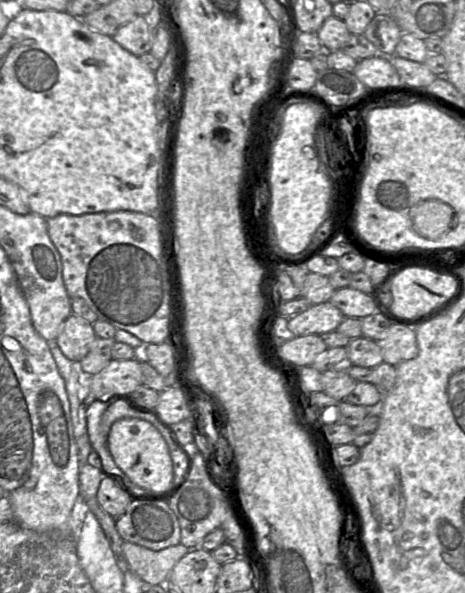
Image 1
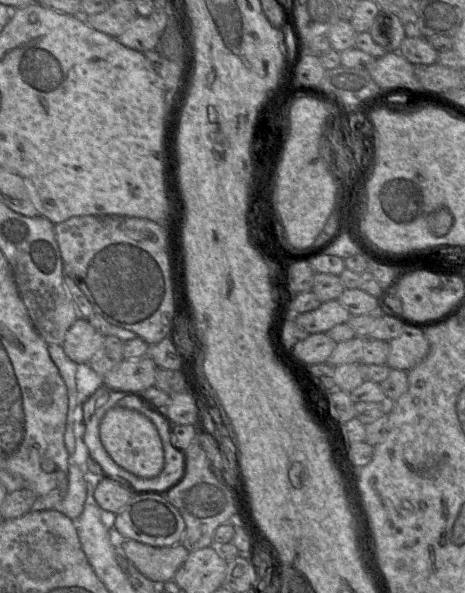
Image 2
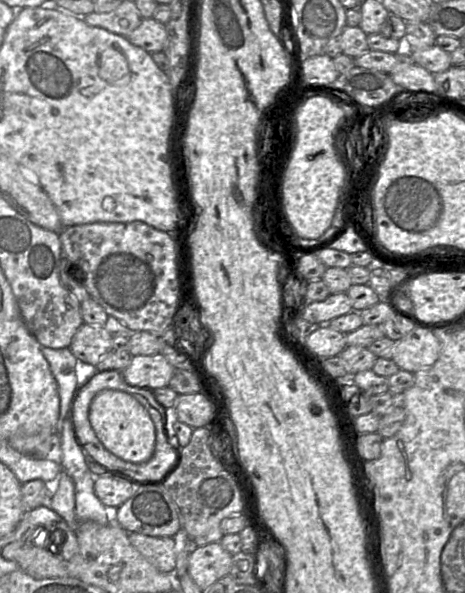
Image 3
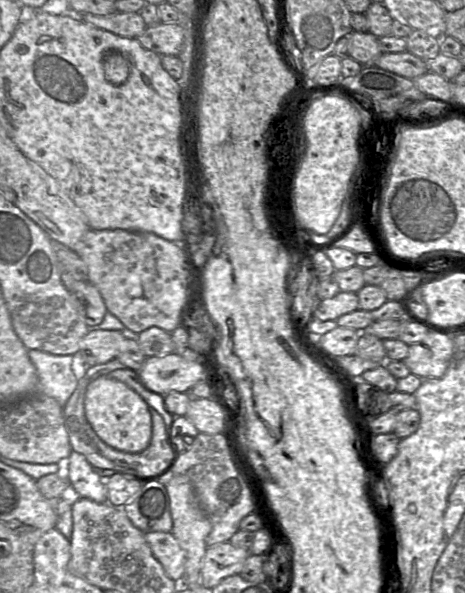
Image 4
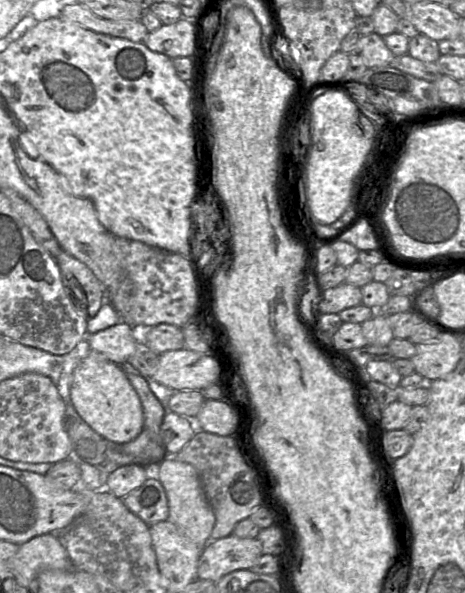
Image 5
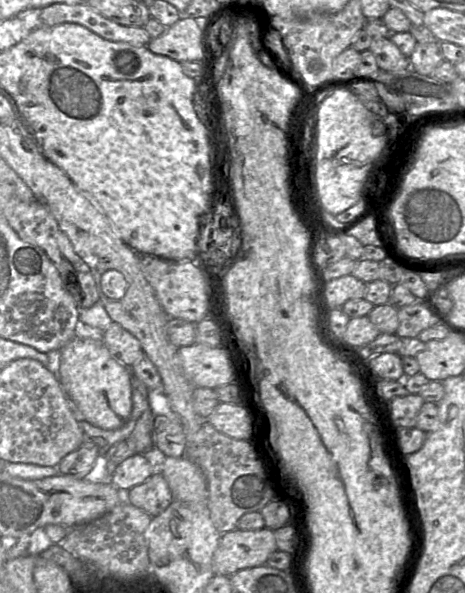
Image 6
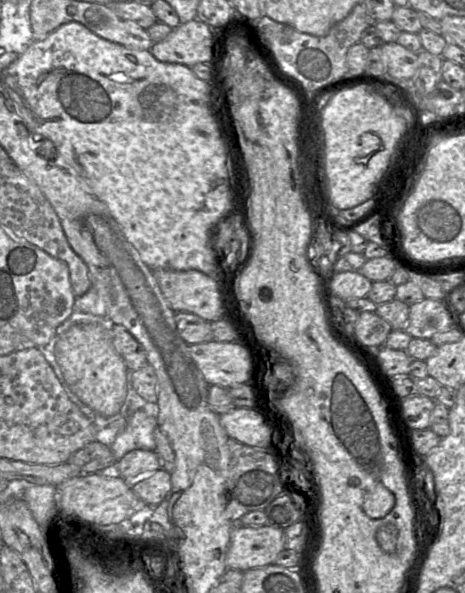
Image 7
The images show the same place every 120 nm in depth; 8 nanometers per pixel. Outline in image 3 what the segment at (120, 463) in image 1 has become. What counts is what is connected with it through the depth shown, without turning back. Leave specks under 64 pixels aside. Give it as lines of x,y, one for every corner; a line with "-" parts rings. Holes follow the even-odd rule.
107,389
99,392
89,408
89,421
104,447
117,457
133,463
147,462
156,443
155,425
137,398
125,391

